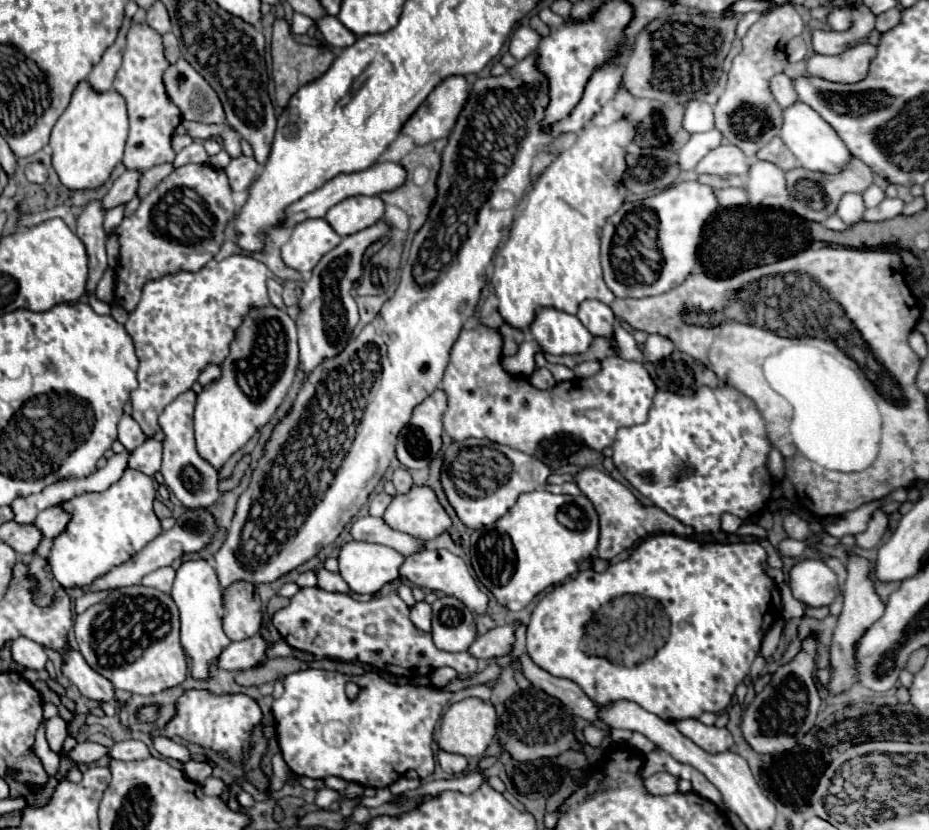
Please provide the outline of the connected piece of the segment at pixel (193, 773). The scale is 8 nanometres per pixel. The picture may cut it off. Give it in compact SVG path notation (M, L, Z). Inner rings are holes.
M191 760L191 762L183 764L183 770L185 770L187 778L193 780L193 782L197 782L197 784L201 784L209 776L213 776L213 768L207 762L195 762L195 760Z

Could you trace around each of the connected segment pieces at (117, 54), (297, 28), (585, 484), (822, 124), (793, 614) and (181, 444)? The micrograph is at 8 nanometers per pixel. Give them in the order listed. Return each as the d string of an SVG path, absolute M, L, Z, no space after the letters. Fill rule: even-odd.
M125 18L125 24L115 40L113 46L107 48L107 52L103 54L101 62L91 70L91 74L87 76L87 82L91 84L91 88L99 94L103 92L109 92L111 86L113 86L113 78L121 66L121 58L123 58L123 48L125 48L125 32L127 32L127 26L129 26L129 20Z
M295 12L293 24L291 24L291 28L293 28L295 34L307 34L307 30L309 30L311 26L313 26L313 20L311 20L309 16L303 16L303 14L297 14L297 12Z
M581 468L575 474L577 486L579 490L593 502L597 514L599 514L599 522L601 522L601 534L599 534L599 558L601 560L611 560L613 556L617 556L619 552L631 548L633 544L637 544L639 540L647 538L649 534L659 534L659 530L669 532L669 534L679 534L679 536L689 536L693 534L691 528L683 526L681 522L677 522L675 518L671 518L669 514L665 514L663 510L659 510L657 506L643 506L629 488L625 488L621 482L613 480L609 474L597 470L597 468Z
M795 102L783 110L783 124L777 136L793 152L793 156L797 158L797 164L807 170L835 174L835 170L841 170L841 166L847 164L851 158L851 152L847 150L843 140L837 136L837 132L815 110L811 110L811 106L803 102Z
M777 576L777 586L779 586L781 598L783 598L783 616L785 616L787 620L791 620L791 618L801 618L803 612L805 612L803 602L799 602L799 600L793 598L789 584L787 584L783 578L779 578L779 576Z
M189 390L185 394L181 394L173 404L169 404L159 418L161 430L165 432L161 474L165 478L165 486L181 500L183 506L187 506L187 508L207 508L207 506L211 506L219 500L221 490L219 490L217 470L211 464L203 462L203 458L199 458L199 454L197 454L193 428L195 400L197 400L195 392Z

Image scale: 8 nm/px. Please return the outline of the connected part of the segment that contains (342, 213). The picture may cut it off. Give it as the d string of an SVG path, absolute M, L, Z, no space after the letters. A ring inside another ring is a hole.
M355 196L335 204L327 212L325 220L339 236L349 236L363 228L373 226L383 218L383 214L385 214L385 204L381 202L381 198Z

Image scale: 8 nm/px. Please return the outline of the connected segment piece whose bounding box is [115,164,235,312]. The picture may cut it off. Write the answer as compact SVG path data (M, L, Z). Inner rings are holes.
M187 164L173 170L173 174L169 174L155 190L151 190L151 194L147 194L147 198L141 200L135 214L123 218L123 222L117 226L119 244L121 244L121 254L117 264L117 286L115 286L117 302L127 312L133 312L141 300L141 290L147 282L177 272L199 272L219 252L225 240L227 222L231 222L233 214L235 214L235 204L231 200L229 180L223 170L213 168L209 164ZM185 188L197 192L199 196L183 196Z

